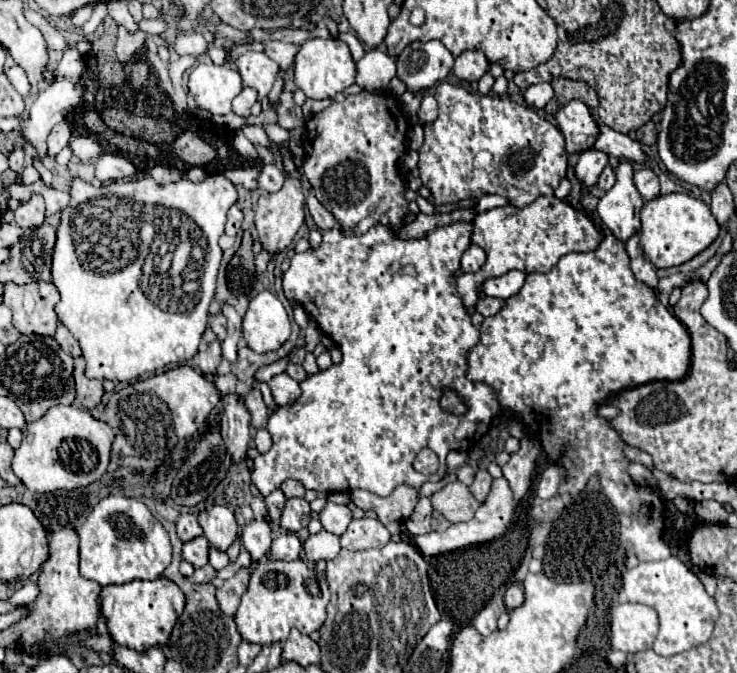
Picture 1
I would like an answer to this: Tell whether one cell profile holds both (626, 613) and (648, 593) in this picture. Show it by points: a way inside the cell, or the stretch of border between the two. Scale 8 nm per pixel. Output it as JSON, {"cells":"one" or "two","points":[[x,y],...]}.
{"cells":"two","points":[[616,602],[643,604],[657,612],[659,632],[653,643],[653,649]]}

